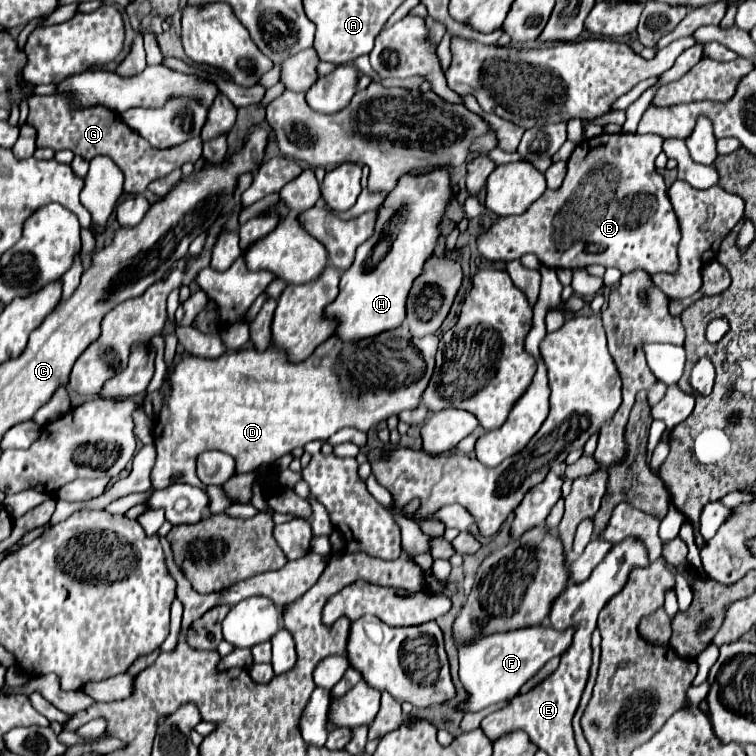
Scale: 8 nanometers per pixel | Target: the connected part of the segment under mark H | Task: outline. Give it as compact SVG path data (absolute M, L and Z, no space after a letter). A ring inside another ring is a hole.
M438 167L424 175L404 175L402 179L398 179L396 187L388 193L384 203L376 211L378 219L374 225L374 235L356 249L356 259L354 259L352 267L342 273L338 297L326 307L326 315L332 315L334 319L338 319L336 333L340 339L354 341L354 339L362 339L362 337L374 337L382 331L402 325L402 321L406 317L406 297L410 293L410 287L412 287L414 279L422 275L426 259L430 259L430 255L434 253L438 237L440 237L438 225L442 223L442 219L448 211L450 199L454 195L458 195L458 191L460 191L458 185L450 183L448 167Z

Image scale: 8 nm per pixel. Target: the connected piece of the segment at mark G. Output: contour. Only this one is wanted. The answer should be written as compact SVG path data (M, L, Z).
M60 95L30 97L30 115L28 115L26 123L34 125L38 131L36 147L50 147L54 151L70 149L74 155L80 155L86 161L90 161L96 155L110 157L122 169L124 193L130 193L130 195L138 195L138 193L146 191L146 187L154 179L168 175L172 169L178 169L188 161L196 163L202 155L202 139L200 137L188 139L186 143L170 147L170 149L156 149L156 147L150 147L150 143L144 141L142 137L138 137L134 131L130 131L114 111L110 111L106 107L78 111L78 109L70 107L68 101Z

